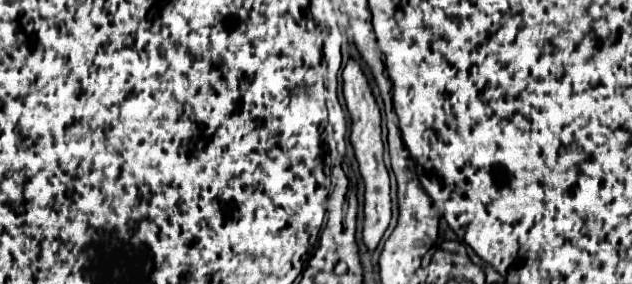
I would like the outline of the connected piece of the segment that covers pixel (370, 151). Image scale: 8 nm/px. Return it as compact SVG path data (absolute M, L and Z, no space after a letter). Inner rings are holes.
M349 61L343 69L343 93L347 101L347 109L351 113L351 145L355 149L355 157L359 161L359 171L365 181L365 227L363 227L363 243L367 249L375 249L389 227L391 221L391 197L389 197L389 173L383 163L383 141L381 141L381 113L379 105L373 97L369 81L357 61Z

